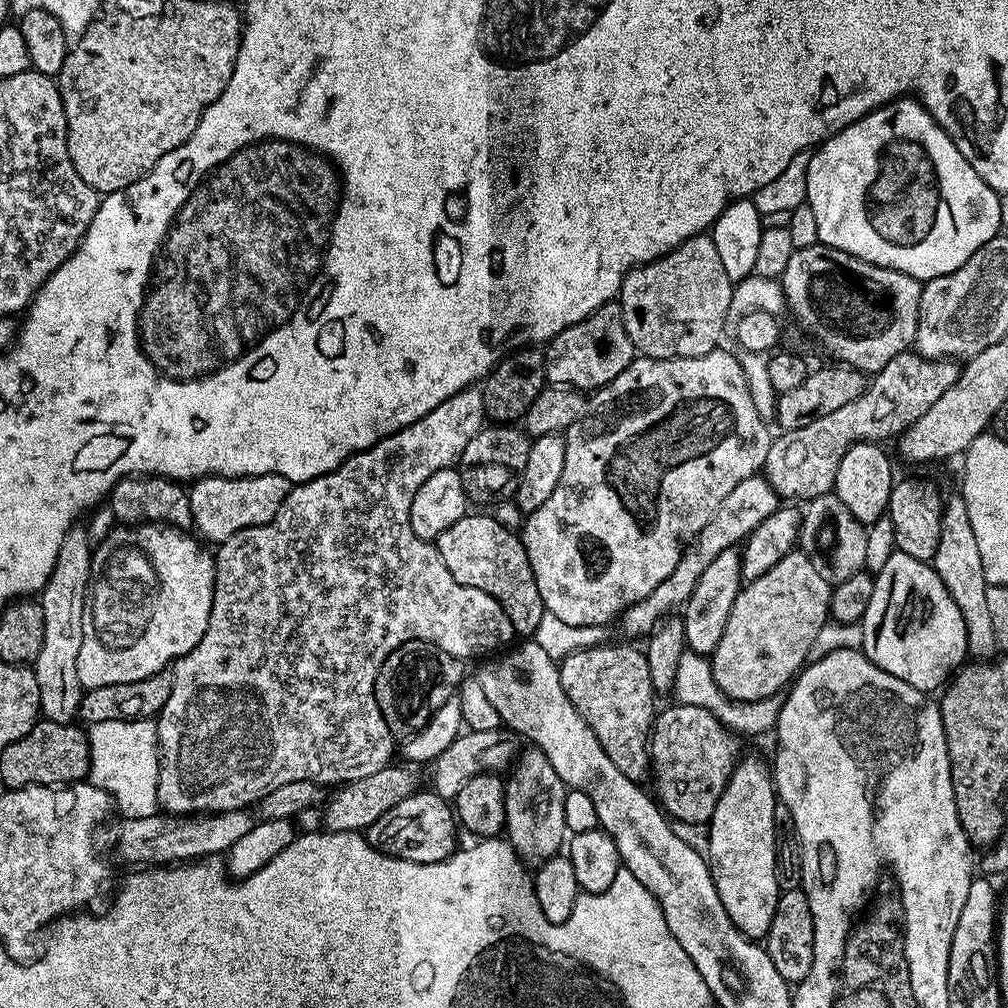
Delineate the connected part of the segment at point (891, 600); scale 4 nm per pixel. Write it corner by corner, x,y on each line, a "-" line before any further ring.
899,550
890,554
886,566
882,566
875,577
874,595
870,598
870,606
866,606
862,621
864,655
869,656
879,668
886,670
886,674
894,674
894,678
914,686
919,692
932,694
935,688
943,689
949,677
965,663
968,656
966,622
954,598
950,598
950,590
942,586
942,578
938,578
931,563
910,558
910,554

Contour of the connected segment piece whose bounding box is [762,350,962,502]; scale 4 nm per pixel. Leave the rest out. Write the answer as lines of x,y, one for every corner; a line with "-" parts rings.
915,350
898,353
894,358
890,358
890,362
886,362
886,366
882,366
880,372
871,377
865,392
854,402
841,406
839,410
833,410
832,413
826,414
826,418
818,418
818,422
810,422
810,426
802,426
789,432
781,431
780,437
777,435
773,439
766,454
766,462
762,469
764,479
776,491
777,496
788,502
807,502
819,496
829,495
836,486
842,454
846,454
851,444
884,442
888,435
892,435
892,438
899,437
911,424
918,422
918,418
922,418
922,414
926,414
926,410
930,410
930,406
934,406
934,402
938,402
938,398
942,398
942,394
946,394
946,390
954,382
958,382
961,371
961,365
952,358
931,360

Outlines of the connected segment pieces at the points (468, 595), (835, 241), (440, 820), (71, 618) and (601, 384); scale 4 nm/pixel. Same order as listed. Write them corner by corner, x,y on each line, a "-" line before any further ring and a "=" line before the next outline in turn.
479,387
464,388
458,394
448,395
442,406
434,406
430,414
417,416
414,423
399,428
394,434
383,436
374,446
346,458
333,472
297,483
290,490
286,502
278,506
272,521
243,529
215,549
216,581
206,634
202,634
198,646
194,646
190,654
181,656
171,665
173,689
154,720
158,734
156,749
160,751
156,802
165,813
187,818
193,814
247,809
268,796
270,790
286,786
286,782
306,782
316,778
316,784
339,786
366,778
366,774
378,774
378,770
387,768
393,759
394,737
376,701
376,679
378,670
382,670
386,658
395,648
411,640
429,640
434,646
446,650
446,654
468,662
471,656
484,658
499,653
513,643
512,623
510,618
506,618
506,610
502,610
500,603
474,586
454,582
454,574
446,570
446,562
442,562
442,554
436,549
435,543
418,537
411,528
410,502
414,494
418,494
418,486
422,486
422,482
426,482
426,478
438,470
456,468
470,438
474,438
474,434
478,434
485,424
484,393
=
915,98
892,100
880,108
875,108
872,112
865,114
862,119
854,121
853,124
846,126
841,132
834,134
829,140
819,145
810,158
806,186
808,187
806,203
814,210
814,218
818,218
820,243
842,250
854,258
862,258
871,264
877,264
883,268
893,268
902,274
910,274
915,280
921,282
927,282
958,270
983,244
993,240
1001,231
1000,196
993,188
986,186
986,182
982,182
982,178
978,178
974,166
970,166
970,162
966,162
966,158
962,158
958,146
954,146
954,142
948,137
946,130
942,130
942,126
938,126
936,119
=
418,790
382,814
366,830
366,835
378,852
402,861
430,865
452,856
458,846
456,832
458,833
458,824
451,803
434,791
=
73,526
66,534
54,562
54,570
46,582
44,591
39,593
38,603
42,606
45,633
42,634
42,650
34,661
34,671
38,678
40,691
40,711
43,719
53,720
59,724
71,724
77,719
82,689
78,682
78,646
82,646
82,618
84,603
88,601
88,585
92,582
93,545
88,545
88,532
81,526
=
618,302
603,304
598,310
594,310
594,314
582,318
582,322
562,330
554,339
547,341
544,348
547,383
558,388
577,388
579,392
592,394
614,382
614,378
618,378
618,374
622,374
622,370
626,370
626,366
630,366
630,362
637,359
637,356
636,347
630,342
630,334
626,334
622,306

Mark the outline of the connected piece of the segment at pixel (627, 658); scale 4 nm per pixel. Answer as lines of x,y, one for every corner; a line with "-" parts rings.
609,646
584,647
577,652
570,653
559,661
560,681
562,690
566,690
566,698
586,718
590,730
602,742
602,750
610,754
610,762
626,774
626,778
637,782
647,781
650,776
650,737
652,735
652,721
658,715
656,699
658,693
651,686
650,668
647,666
645,653
636,648
608,648

